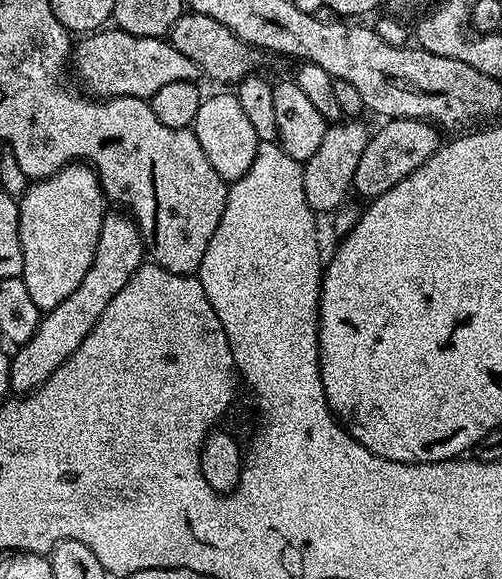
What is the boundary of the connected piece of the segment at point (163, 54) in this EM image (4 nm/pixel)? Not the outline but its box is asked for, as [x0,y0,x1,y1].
[74,27,201,99]

